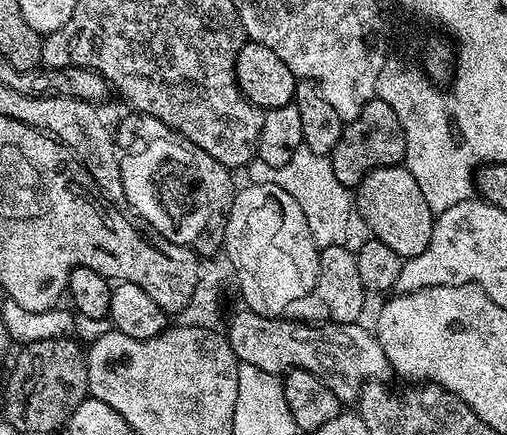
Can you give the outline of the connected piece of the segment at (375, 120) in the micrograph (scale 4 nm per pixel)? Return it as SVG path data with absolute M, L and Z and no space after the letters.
M375 97L370 99L366 108L358 112L356 119L347 123L330 155L334 176L338 176L338 184L356 188L361 180L370 172L387 166L398 166L406 156L406 136L402 128L402 120L394 113L394 108L386 104L386 100Z

